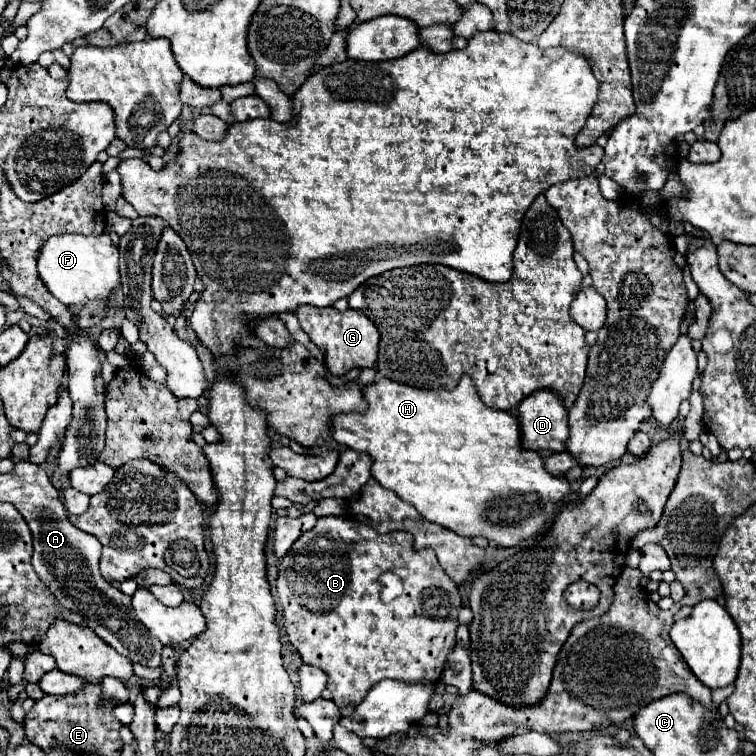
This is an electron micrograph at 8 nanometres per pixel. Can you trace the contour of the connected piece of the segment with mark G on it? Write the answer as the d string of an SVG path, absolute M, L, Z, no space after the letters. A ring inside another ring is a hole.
M300 306L294 314L298 316L302 330L326 356L326 366L334 376L344 376L354 366L360 366L360 368L374 366L378 356L380 334L372 324L372 320L368 320L368 316L350 308L346 312L338 312L334 306L326 306L326 308Z

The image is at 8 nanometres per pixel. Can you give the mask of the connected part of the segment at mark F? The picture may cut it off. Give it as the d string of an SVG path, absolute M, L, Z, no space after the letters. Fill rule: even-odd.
M58 234L46 240L38 258L38 274L46 288L66 306L82 306L90 300L110 302L120 288L118 248L110 240L110 234L80 236Z

